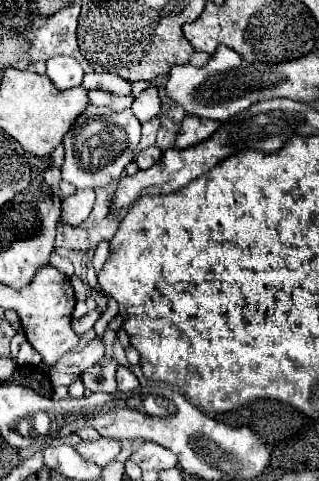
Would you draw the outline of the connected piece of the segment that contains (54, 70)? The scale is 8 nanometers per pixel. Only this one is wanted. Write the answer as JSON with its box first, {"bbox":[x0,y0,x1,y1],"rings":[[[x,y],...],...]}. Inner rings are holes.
{"bbox":[47,56,83,90],"rings":[[[53,56],[47,60],[47,76],[59,90],[81,86],[83,70],[71,56]]]}

